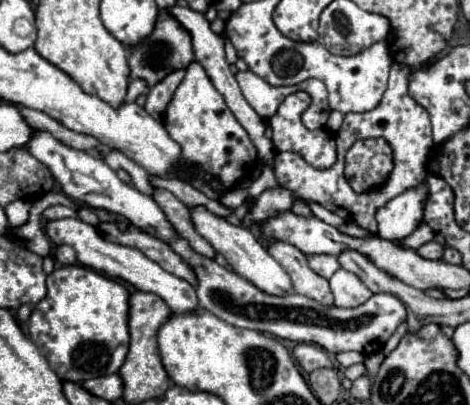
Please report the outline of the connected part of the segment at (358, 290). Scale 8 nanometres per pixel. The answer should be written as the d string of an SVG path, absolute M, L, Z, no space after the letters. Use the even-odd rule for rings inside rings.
M338 269L330 279L336 307L358 307L370 299L372 291L350 271Z

